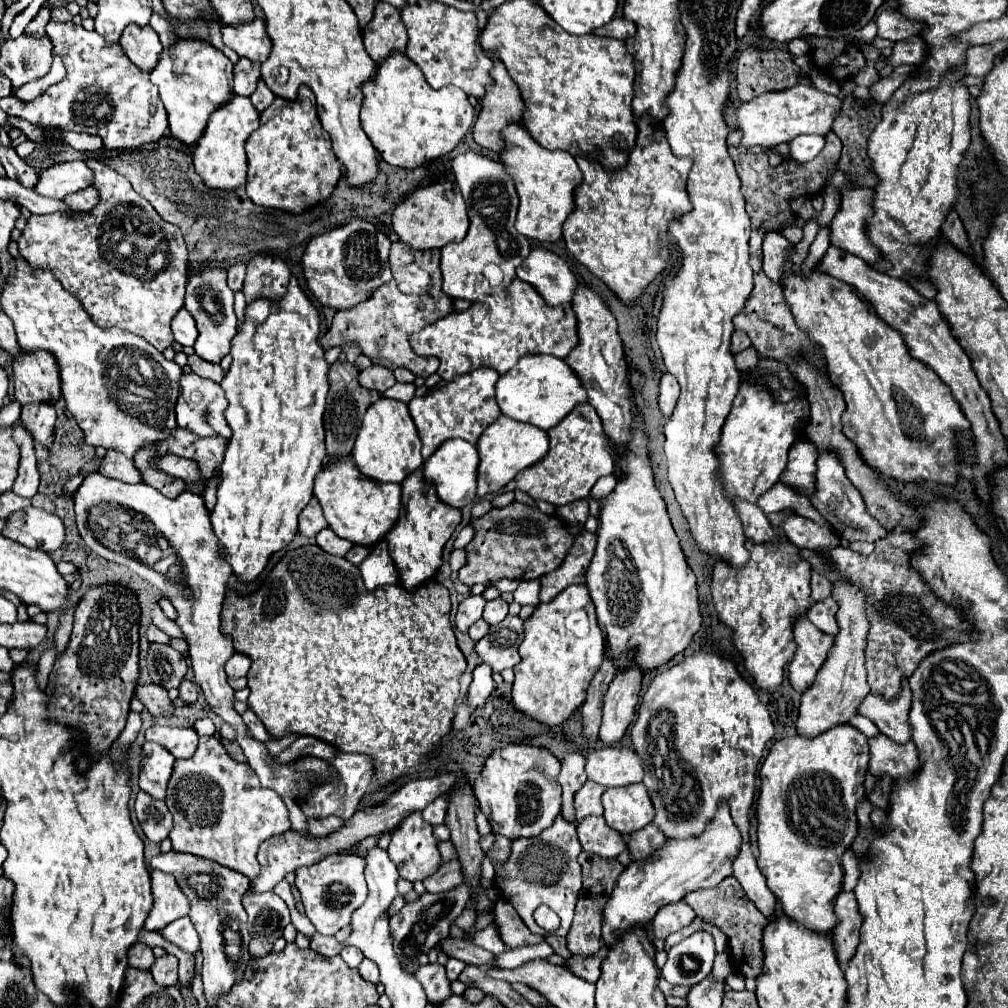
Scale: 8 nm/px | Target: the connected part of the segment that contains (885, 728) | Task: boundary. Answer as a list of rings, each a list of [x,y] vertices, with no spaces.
[[[902,679],[902,691],[898,699],[886,701],[882,699],[882,695],[868,693],[858,707],[858,713],[866,715],[892,741],[906,743],[910,741],[910,725],[908,725],[910,697],[912,697],[912,691],[908,687],[908,679]]]

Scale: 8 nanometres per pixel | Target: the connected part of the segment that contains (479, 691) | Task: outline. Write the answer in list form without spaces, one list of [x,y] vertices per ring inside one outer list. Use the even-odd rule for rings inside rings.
[[[480,663],[474,669],[474,679],[470,683],[466,701],[470,709],[482,709],[486,705],[486,701],[490,699],[494,691],[494,681],[492,681],[492,669],[486,663]]]

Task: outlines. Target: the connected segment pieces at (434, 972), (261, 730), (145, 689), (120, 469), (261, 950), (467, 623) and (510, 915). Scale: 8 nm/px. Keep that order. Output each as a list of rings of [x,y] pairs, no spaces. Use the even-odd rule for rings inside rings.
[[[428,963],[416,971],[416,979],[422,983],[428,1001],[438,1005],[450,995],[450,981],[446,977],[446,969],[440,963]]]
[[[248,709],[242,717],[244,717],[244,721],[246,721],[246,725],[248,725],[250,733],[252,733],[256,739],[260,739],[260,741],[272,741],[272,739],[274,739],[274,737],[266,731],[264,723],[254,715],[254,711],[252,711],[252,709]]]
[[[154,683],[138,685],[136,691],[134,691],[134,697],[144,703],[144,707],[152,713],[152,717],[174,713],[172,701],[170,701],[170,697],[168,697],[164,687],[156,687]]]
[[[108,451],[106,457],[102,459],[102,465],[98,469],[102,475],[106,477],[114,477],[120,481],[128,481],[130,484],[142,483],[142,475],[136,469],[136,465],[132,463],[132,459],[128,459],[126,455],[118,453],[118,451]]]
[[[252,939],[250,945],[248,945],[248,951],[254,955],[254,957],[262,957],[262,955],[268,955],[272,949],[270,943],[264,943],[264,941],[258,941],[258,939]]]
[[[470,595],[470,597],[466,597],[466,599],[460,603],[458,611],[456,611],[456,617],[454,617],[456,627],[458,627],[462,633],[468,633],[468,629],[482,617],[484,605],[486,605],[486,601],[482,599],[482,595],[476,595],[476,597]]]
[[[499,898],[494,906],[495,923],[500,929],[501,939],[510,949],[542,943],[545,937],[536,935],[518,919],[518,913],[511,908],[508,901]]]

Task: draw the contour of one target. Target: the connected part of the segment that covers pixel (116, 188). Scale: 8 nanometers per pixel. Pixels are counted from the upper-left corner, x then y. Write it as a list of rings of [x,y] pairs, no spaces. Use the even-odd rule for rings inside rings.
[[[92,157],[86,159],[86,165],[94,171],[92,187],[100,191],[98,205],[88,213],[56,211],[48,215],[32,215],[18,239],[18,251],[32,267],[52,271],[62,287],[84,305],[98,327],[126,329],[144,337],[158,351],[164,351],[174,341],[170,321],[184,307],[184,285],[188,281],[188,251],[186,241],[182,239],[182,231],[180,227],[164,221],[158,211],[154,211],[154,207],[142,195],[138,195],[132,185],[114,169]],[[124,241],[134,247],[130,257],[124,257]],[[160,259],[164,259],[162,267],[160,263],[154,267],[154,261]]]

